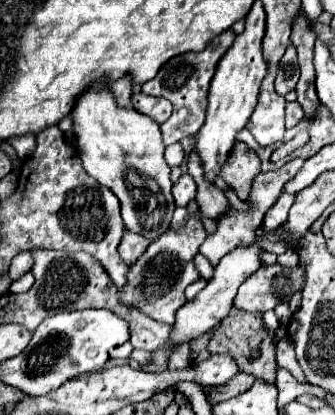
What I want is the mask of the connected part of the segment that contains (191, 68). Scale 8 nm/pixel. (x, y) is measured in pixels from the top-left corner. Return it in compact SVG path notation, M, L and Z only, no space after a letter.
M231 29L223 31L221 35L217 35L209 47L205 47L199 53L183 53L173 57L171 61L167 61L159 73L147 81L141 91L147 95L155 95L155 97L165 97L173 103L173 115L161 125L161 133L163 133L163 143L171 145L181 141L183 137L193 137L201 125L205 123L205 109L207 109L207 93L209 93L209 83L215 75L215 67L219 63L219 59L225 55L225 51L231 47L235 39L235 33Z

